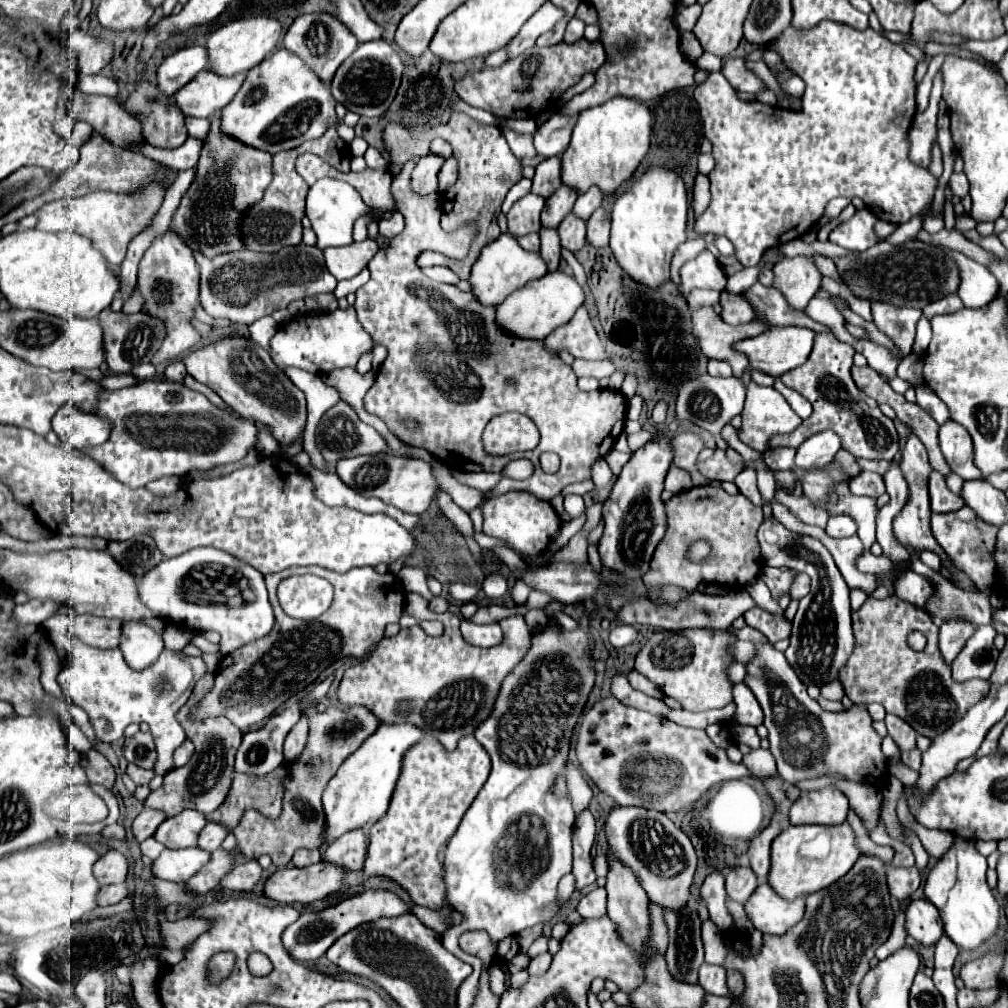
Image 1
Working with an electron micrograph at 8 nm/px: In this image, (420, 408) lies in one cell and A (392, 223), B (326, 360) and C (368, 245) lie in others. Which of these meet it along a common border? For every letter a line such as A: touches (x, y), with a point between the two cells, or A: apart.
A: touches (402, 229)
B: touches (363, 327)
C: touches (372, 257)

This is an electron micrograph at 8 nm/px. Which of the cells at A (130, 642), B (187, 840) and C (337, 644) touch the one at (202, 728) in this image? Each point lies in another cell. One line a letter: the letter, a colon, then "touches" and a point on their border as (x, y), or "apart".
A: apart
B: touches (177, 814)
C: touches (216, 715)

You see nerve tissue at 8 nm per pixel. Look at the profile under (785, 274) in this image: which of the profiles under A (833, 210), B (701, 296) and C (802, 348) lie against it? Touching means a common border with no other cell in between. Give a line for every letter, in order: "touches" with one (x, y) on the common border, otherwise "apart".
A: apart
B: apart
C: apart

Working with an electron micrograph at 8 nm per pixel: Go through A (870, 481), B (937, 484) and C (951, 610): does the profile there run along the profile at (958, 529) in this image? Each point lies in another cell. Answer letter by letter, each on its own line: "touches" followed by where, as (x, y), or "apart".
A: apart
B: touches (950, 511)
C: touches (983, 592)

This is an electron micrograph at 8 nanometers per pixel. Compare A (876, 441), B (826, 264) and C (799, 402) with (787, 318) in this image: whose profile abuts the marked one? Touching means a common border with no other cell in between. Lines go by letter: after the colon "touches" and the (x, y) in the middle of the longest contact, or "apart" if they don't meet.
A: touches (824, 332)
B: apart
C: apart

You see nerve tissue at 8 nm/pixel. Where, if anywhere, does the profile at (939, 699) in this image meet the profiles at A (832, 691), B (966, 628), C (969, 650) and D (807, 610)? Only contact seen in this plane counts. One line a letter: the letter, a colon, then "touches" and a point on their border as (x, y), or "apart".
A: touches (842, 686)
B: touches (939, 650)
C: touches (967, 680)
D: touches (854, 645)

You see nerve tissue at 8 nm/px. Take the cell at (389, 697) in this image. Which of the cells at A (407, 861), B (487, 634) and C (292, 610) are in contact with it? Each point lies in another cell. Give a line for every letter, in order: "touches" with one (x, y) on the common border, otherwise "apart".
A: touches (443, 744)
B: touches (478, 645)
C: apart

